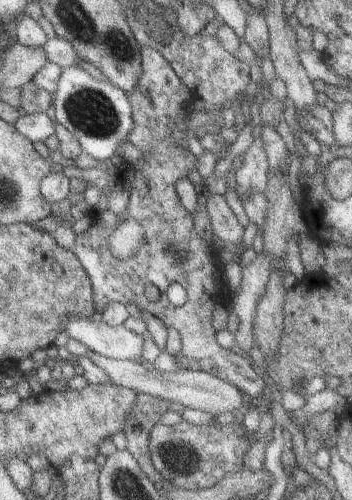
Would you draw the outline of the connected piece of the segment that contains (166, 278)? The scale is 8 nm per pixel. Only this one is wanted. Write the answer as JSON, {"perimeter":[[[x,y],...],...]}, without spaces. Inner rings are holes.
{"perimeter":[[[143,46],[140,56],[141,76],[133,90],[126,93],[134,120],[132,131],[126,136],[126,140],[141,148],[143,154],[141,159],[131,164],[134,173],[128,178],[131,180],[129,204],[119,214],[113,214],[108,209],[92,212],[93,222],[86,231],[76,234],[72,251],[92,282],[97,312],[101,313],[113,301],[136,304],[140,310],[146,310],[160,318],[166,328],[175,328],[179,332],[182,346],[175,355],[175,360],[181,369],[208,372],[230,382],[247,398],[256,401],[268,390],[267,384],[255,372],[246,354],[235,348],[221,347],[217,343],[216,331],[211,325],[213,308],[217,304],[231,309],[233,294],[224,281],[224,269],[221,269],[218,257],[207,252],[204,239],[193,226],[192,213],[185,210],[175,192],[175,184],[199,164],[197,157],[187,147],[189,132],[180,112],[183,109],[184,116],[187,116],[192,111],[193,92],[160,52]],[[186,107],[190,107],[190,110],[185,110]],[[125,220],[141,222],[145,232],[143,244],[129,260],[115,258],[107,246],[111,232]],[[147,284],[155,284],[159,288],[161,299],[158,302],[151,302],[145,297]],[[170,284],[181,284],[187,292],[183,306],[175,306],[167,299],[166,290]]]}

